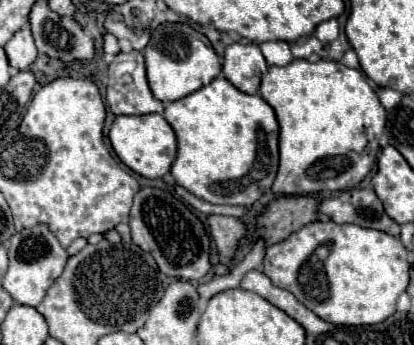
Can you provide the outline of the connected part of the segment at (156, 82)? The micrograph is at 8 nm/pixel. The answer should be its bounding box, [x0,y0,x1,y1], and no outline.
[144,24,222,102]

